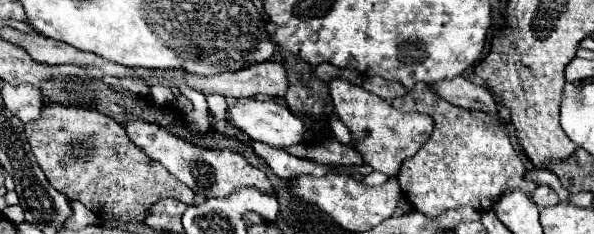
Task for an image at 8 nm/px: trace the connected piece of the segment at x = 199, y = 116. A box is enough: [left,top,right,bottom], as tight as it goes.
[179,83,209,131]

